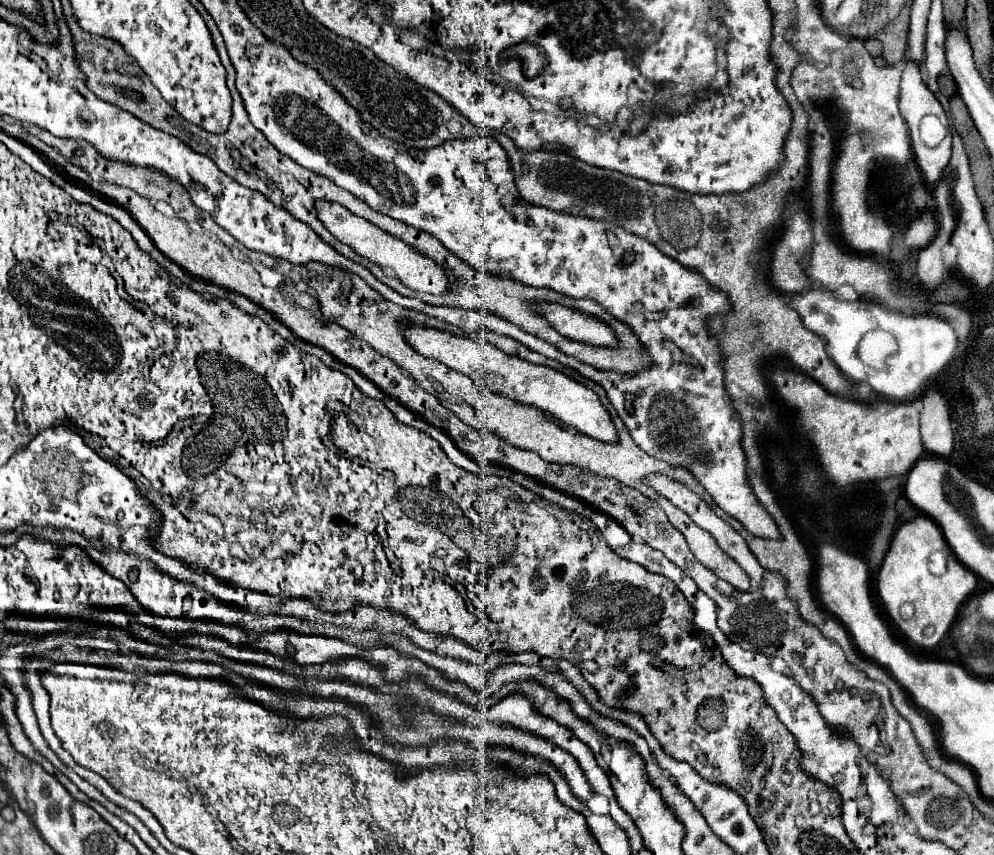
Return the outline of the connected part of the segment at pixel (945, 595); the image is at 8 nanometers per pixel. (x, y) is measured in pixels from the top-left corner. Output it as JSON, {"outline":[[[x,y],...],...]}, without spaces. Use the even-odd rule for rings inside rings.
{"outline":[[[917,516],[915,520],[905,522],[893,536],[891,546],[885,554],[885,560],[881,564],[877,586],[879,586],[879,596],[881,596],[887,612],[891,614],[891,618],[897,622],[897,626],[915,644],[933,648],[943,638],[943,634],[949,630],[949,626],[953,624],[961,602],[975,590],[977,576],[971,570],[963,568],[963,564],[957,562],[957,558],[953,556],[951,548],[947,546],[937,524],[927,516]],[[937,550],[945,552],[945,556],[947,556],[947,572],[941,576],[935,576],[929,570],[929,556]],[[905,602],[913,604],[913,608],[915,608],[915,614],[907,620],[901,618],[901,606]]]}

